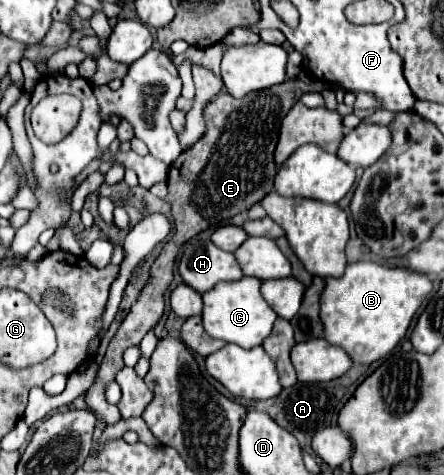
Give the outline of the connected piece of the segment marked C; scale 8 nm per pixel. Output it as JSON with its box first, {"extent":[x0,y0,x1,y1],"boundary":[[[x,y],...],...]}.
{"extent":[203,277,277,349],"boundary":[[[241,277],[239,281],[233,283],[217,283],[213,291],[207,291],[203,295],[203,327],[207,335],[213,339],[223,339],[227,343],[241,345],[243,349],[261,345],[265,335],[271,333],[277,313],[261,297],[259,287],[261,287],[259,279]]]}

